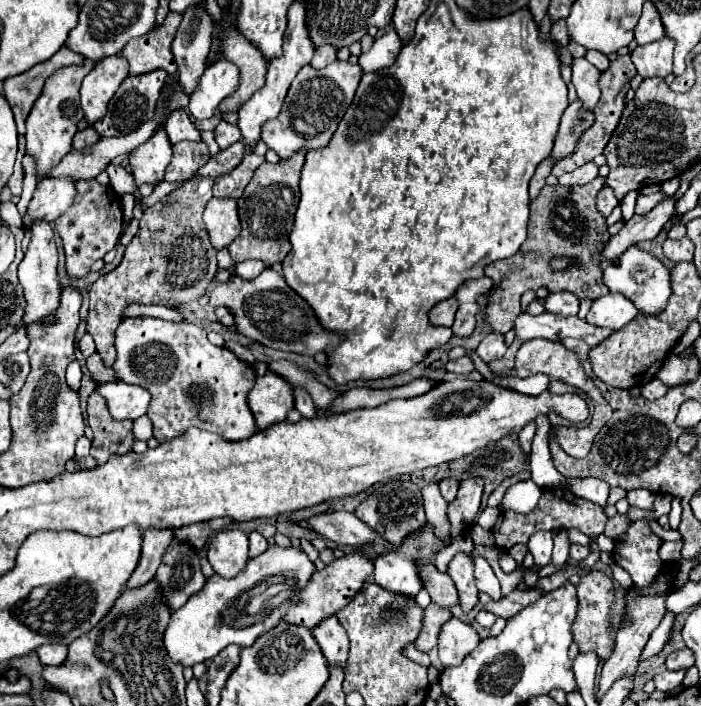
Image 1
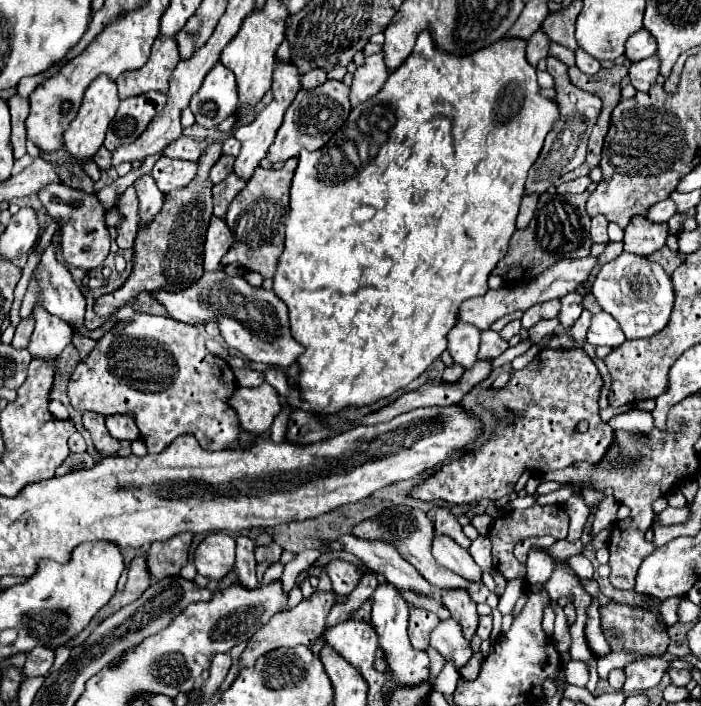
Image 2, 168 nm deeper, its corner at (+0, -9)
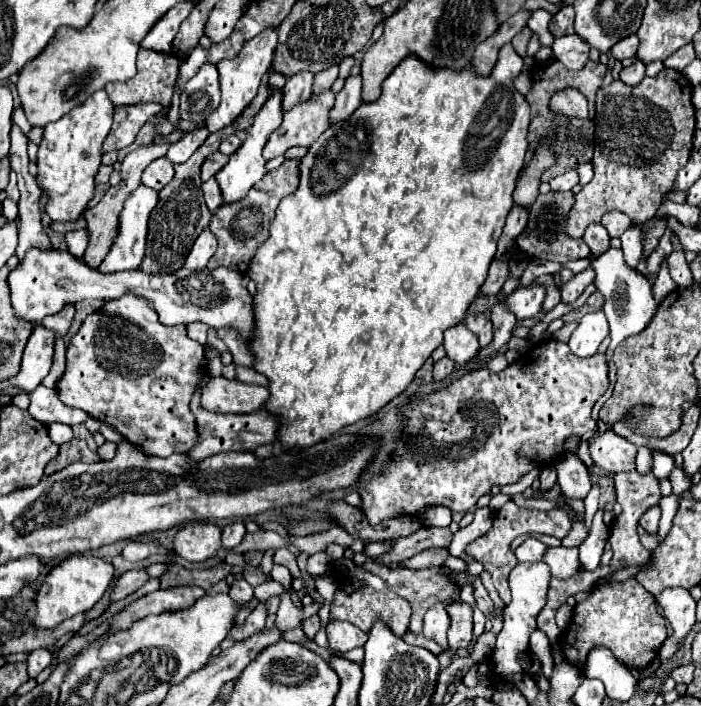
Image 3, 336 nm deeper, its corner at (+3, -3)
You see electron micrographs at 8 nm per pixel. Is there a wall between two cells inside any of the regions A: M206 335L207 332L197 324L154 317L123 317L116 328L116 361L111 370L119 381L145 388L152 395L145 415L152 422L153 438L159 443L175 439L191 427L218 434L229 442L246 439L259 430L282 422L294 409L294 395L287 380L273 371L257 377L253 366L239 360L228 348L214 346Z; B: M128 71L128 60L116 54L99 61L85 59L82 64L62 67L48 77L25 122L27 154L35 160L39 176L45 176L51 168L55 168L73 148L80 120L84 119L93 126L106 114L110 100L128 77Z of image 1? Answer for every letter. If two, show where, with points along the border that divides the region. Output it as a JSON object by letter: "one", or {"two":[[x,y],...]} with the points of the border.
{"A":{"two":[[257,377],[246,396],[247,406],[251,411],[257,430]]},"B":{"two":[[97,61],[79,85],[78,92],[83,118]]}}

